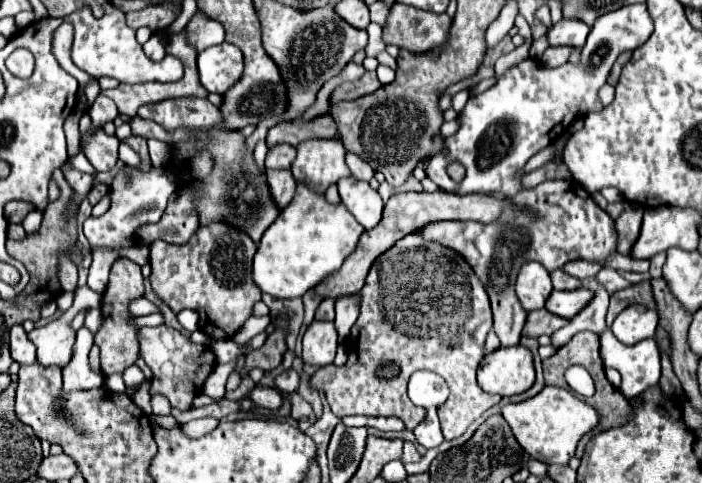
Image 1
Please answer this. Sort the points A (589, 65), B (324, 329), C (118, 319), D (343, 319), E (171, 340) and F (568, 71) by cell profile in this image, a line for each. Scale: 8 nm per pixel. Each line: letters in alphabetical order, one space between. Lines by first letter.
A F
B
C
D
E

